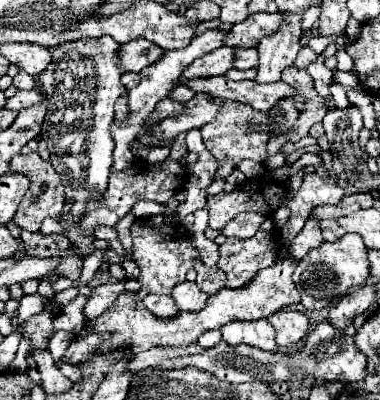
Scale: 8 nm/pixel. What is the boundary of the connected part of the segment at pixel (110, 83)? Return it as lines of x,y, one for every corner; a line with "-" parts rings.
109,36
101,38
83,38
75,42
61,44
53,48
53,60
49,62
47,70
41,74
41,86
47,94
47,116
43,122
41,136
45,138
49,152
51,152
51,164
61,176
61,182
65,186
65,198
71,204
69,214
61,214
59,218
47,218
43,220
41,234
67,234
67,228
73,224
79,224
85,218
87,206
91,202
101,202
105,190
107,190
107,178
109,178
109,168
113,164
113,138
109,132
109,126
113,122
113,106
117,98
125,94
125,86
121,84
121,70
117,66
117,42

